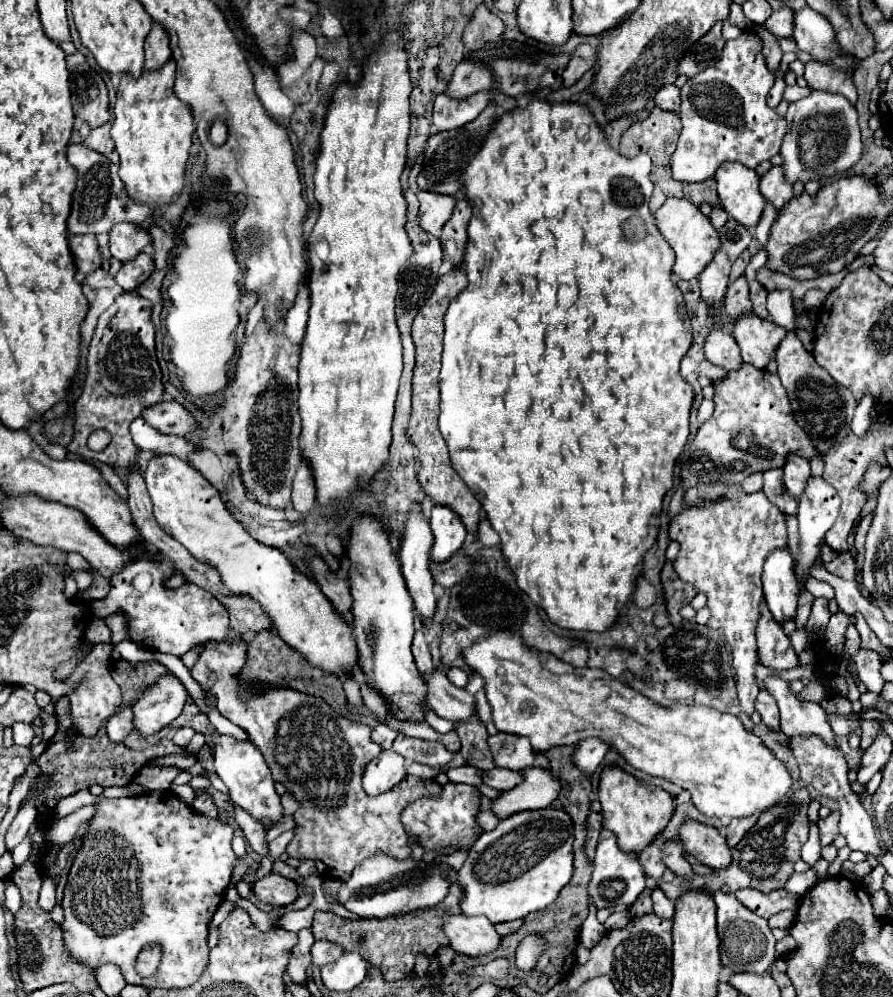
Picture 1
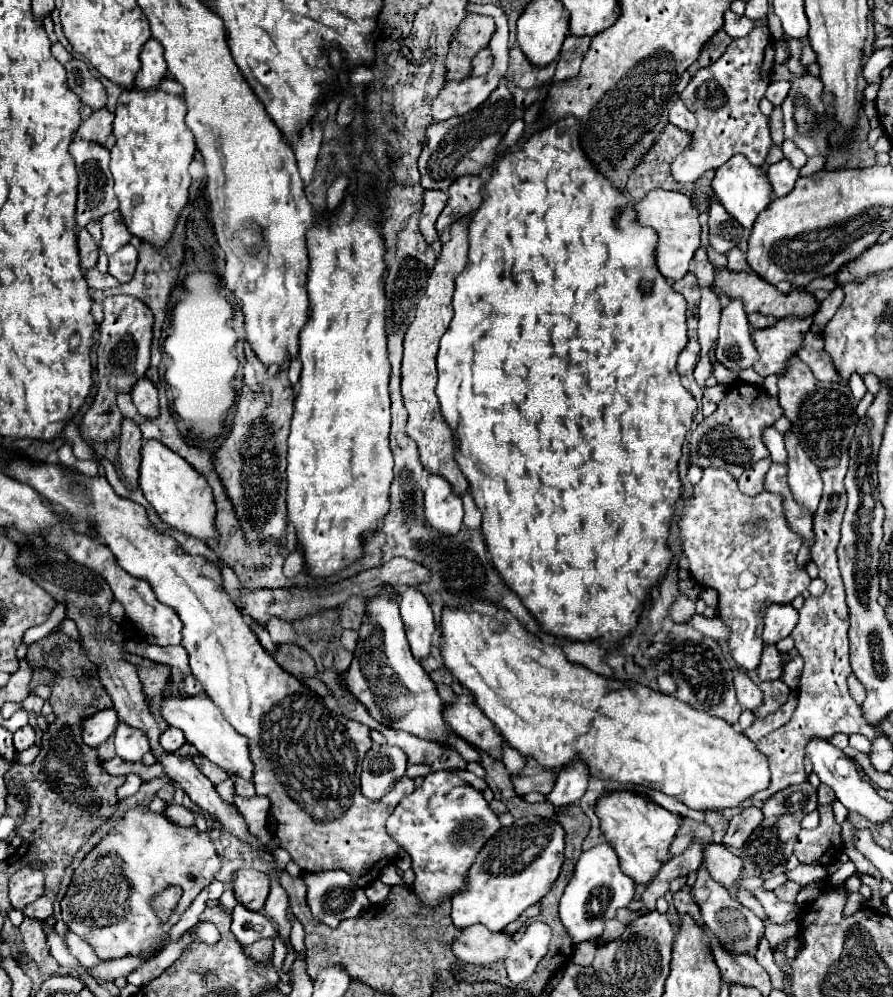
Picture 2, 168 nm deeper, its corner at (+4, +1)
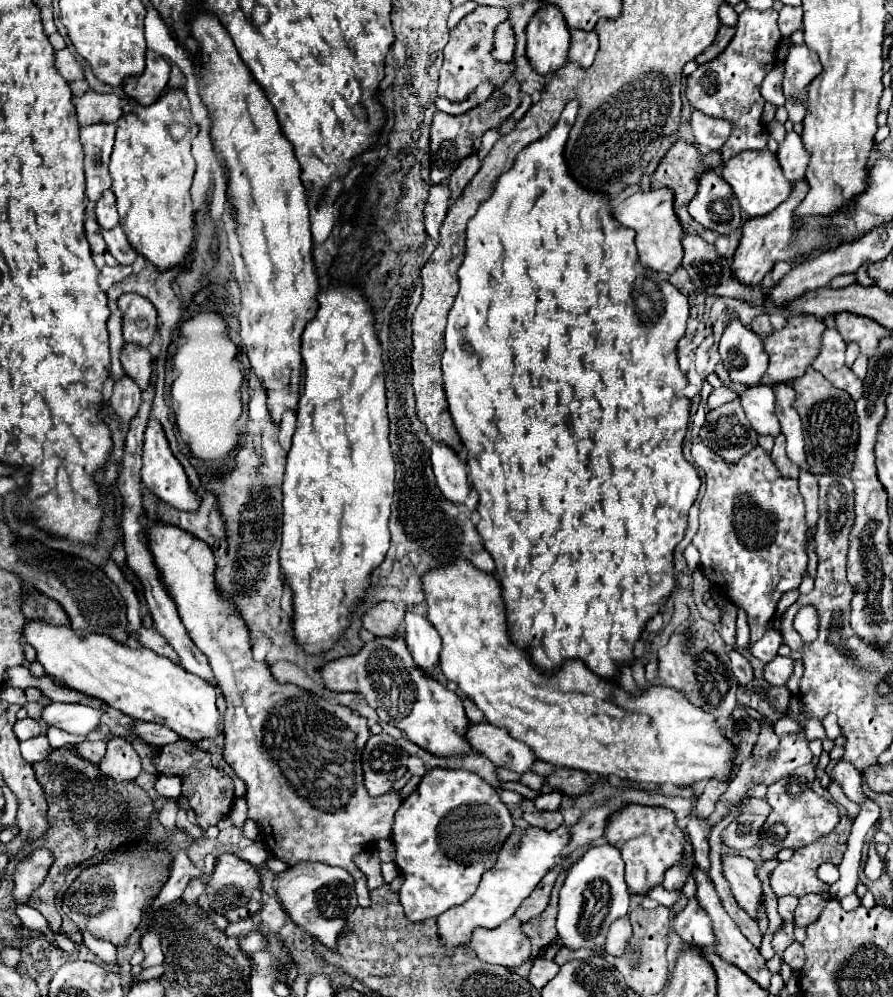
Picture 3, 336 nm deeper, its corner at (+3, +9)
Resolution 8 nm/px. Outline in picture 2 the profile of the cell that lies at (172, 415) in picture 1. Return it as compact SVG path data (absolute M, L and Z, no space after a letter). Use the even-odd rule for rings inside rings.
M144 376L136 382L134 390L132 390L132 402L138 408L138 412L146 418L146 420L156 420L158 412L160 412L160 404L158 404L158 390L156 386Z

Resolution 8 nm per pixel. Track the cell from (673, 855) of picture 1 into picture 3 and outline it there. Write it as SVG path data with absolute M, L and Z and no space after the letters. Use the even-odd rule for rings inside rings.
M689 900L687 908L673 918L675 932L689 944L689 946L715 946L715 934L711 928L711 918L707 912L703 912L697 904L697 900Z

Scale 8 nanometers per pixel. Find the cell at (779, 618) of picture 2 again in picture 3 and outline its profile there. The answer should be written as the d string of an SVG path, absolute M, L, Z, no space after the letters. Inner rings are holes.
M769 630L769 632L765 632L765 636L761 640L751 644L749 650L757 660L767 664L769 660L775 658L779 646L781 646L781 632L779 630Z

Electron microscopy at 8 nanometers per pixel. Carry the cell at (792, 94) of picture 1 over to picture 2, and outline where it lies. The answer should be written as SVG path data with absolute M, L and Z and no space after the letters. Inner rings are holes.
M780 80L780 82L772 82L766 90L766 98L774 104L774 106L780 106L784 102L784 98L788 96L790 92L790 82L786 80Z

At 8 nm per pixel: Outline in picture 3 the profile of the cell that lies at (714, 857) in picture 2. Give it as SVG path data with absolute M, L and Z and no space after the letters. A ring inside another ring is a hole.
M725 856L723 858L723 874L731 884L731 892L737 904L753 918L757 918L763 886L757 878L757 866L745 856Z

